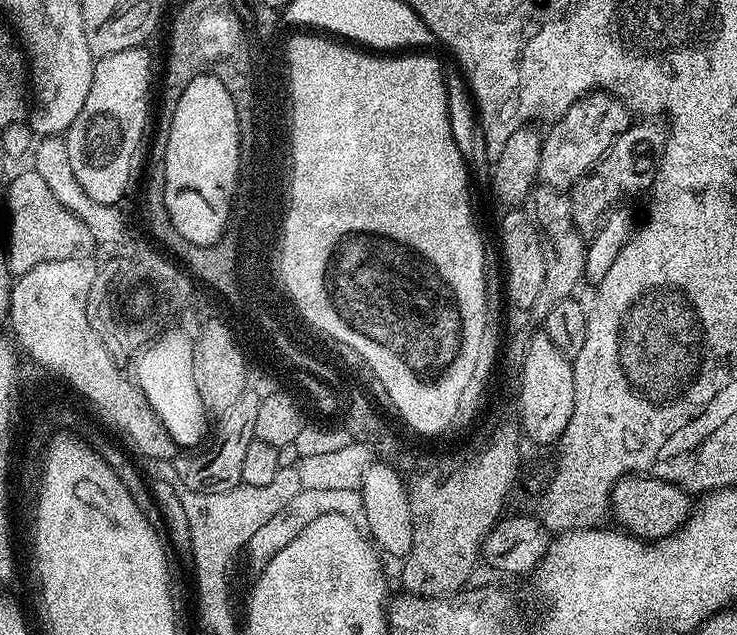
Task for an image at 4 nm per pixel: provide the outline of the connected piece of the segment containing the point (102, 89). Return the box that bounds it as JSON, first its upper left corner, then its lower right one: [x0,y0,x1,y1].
[63,46,152,206]

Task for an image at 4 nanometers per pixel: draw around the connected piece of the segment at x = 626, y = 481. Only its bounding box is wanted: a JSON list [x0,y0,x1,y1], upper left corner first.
[610,474,694,540]

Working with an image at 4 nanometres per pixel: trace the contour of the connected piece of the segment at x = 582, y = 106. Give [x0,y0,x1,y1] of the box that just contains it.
[538,91,630,189]

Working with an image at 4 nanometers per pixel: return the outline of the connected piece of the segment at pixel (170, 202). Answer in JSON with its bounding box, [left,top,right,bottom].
[162,75,240,247]

